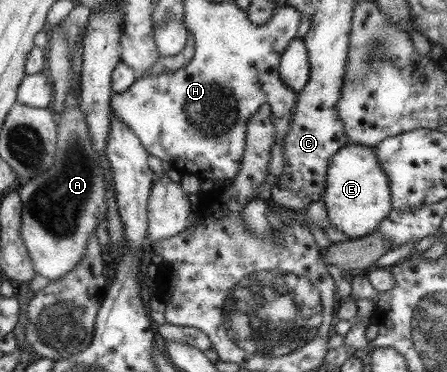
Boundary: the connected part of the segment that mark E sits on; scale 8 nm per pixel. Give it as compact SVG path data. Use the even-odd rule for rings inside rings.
M347 143L328 161L325 190L320 200L334 228L348 239L359 238L375 231L380 221L391 212L388 178L376 163L371 147Z

